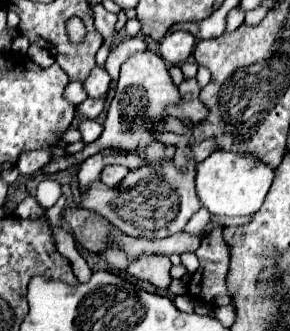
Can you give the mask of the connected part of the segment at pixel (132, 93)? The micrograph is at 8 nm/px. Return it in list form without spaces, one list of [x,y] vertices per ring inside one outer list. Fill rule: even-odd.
[[[152,51],[134,53],[132,57],[128,57],[128,59],[122,63],[120,79],[118,79],[118,83],[116,83],[114,99],[112,99],[112,103],[110,103],[108,117],[106,117],[104,131],[102,131],[100,139],[94,141],[94,143],[86,143],[80,153],[64,155],[64,157],[60,157],[60,159],[56,159],[56,161],[46,163],[40,171],[46,173],[46,175],[64,171],[64,169],[68,169],[68,167],[72,167],[72,165],[80,165],[86,157],[94,155],[94,153],[100,151],[100,149],[134,151],[134,149],[138,149],[138,147],[144,147],[148,141],[154,139],[152,131],[158,127],[160,117],[162,117],[162,113],[164,113],[164,107],[166,107],[166,105],[172,105],[172,103],[178,103],[178,99],[180,99],[178,89],[176,89],[176,85],[172,83],[170,75],[168,75],[168,67],[166,67],[164,59],[158,57],[158,55],[152,53]]]

